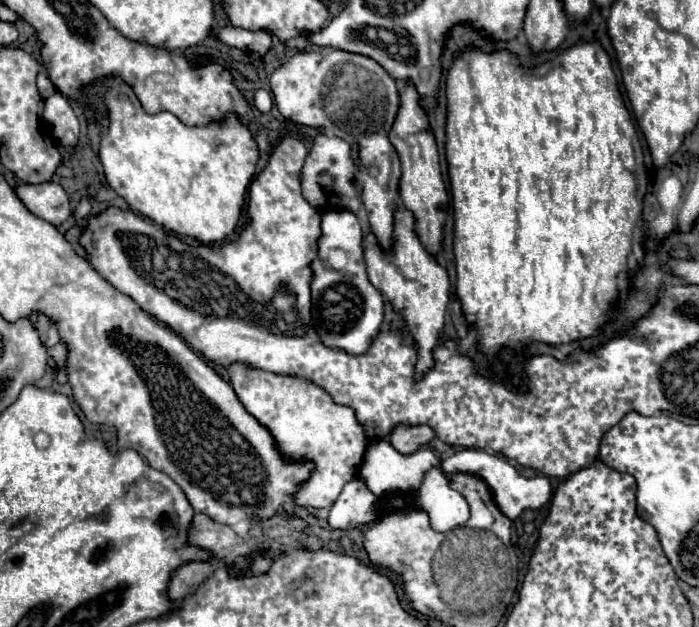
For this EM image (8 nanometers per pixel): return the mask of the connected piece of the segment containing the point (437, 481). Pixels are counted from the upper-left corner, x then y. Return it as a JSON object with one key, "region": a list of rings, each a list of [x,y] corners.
{"region":[[[437,467],[427,471],[421,487],[411,495],[411,507],[427,511],[437,531],[461,527],[469,519],[467,501],[449,487],[447,477]]]}

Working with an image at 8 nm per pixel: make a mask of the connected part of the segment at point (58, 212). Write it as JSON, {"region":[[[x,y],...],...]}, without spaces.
{"region":[[[59,183],[21,185],[17,187],[17,195],[31,213],[49,221],[55,227],[71,217],[69,197]]]}

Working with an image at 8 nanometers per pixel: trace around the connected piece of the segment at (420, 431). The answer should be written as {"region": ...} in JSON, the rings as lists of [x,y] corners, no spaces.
{"region":[[[399,423],[391,435],[389,435],[389,443],[399,451],[399,453],[413,453],[417,449],[421,449],[423,445],[429,445],[431,439],[435,437],[433,429],[427,425],[407,425],[407,423]]]}

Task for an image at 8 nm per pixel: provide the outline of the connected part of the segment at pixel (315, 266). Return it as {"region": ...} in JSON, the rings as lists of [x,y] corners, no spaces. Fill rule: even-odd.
{"region":[[[349,209],[321,213],[321,237],[317,239],[317,255],[309,267],[313,271],[311,317],[321,343],[327,347],[343,349],[351,355],[363,355],[379,333],[383,321],[383,297],[367,279],[367,267],[363,259],[363,227],[357,213]],[[333,255],[341,257],[343,261],[333,261]],[[325,289],[335,289],[341,299],[337,303],[327,301],[323,297]]]}

